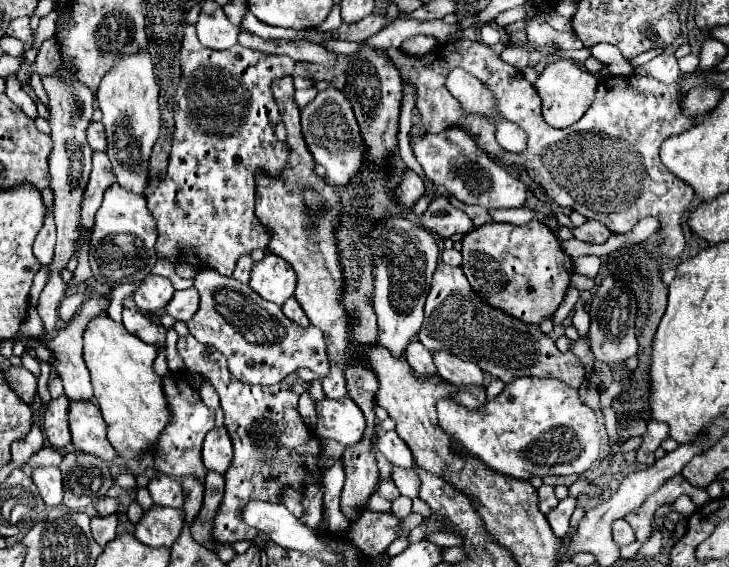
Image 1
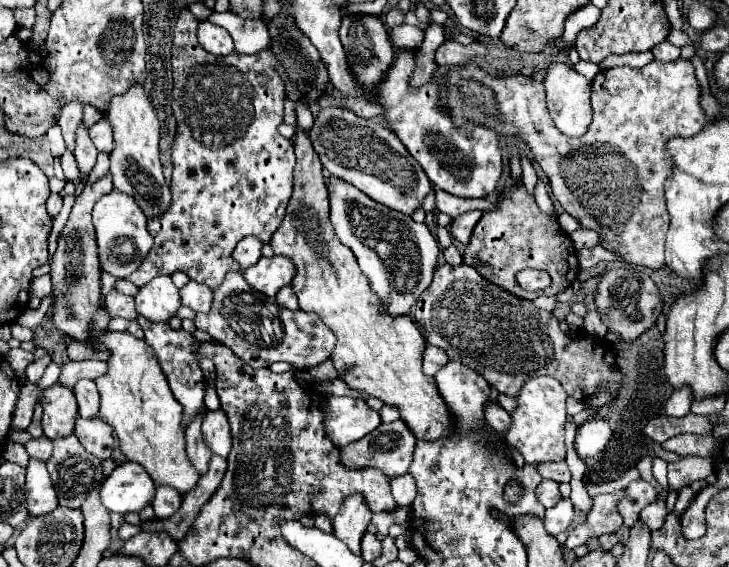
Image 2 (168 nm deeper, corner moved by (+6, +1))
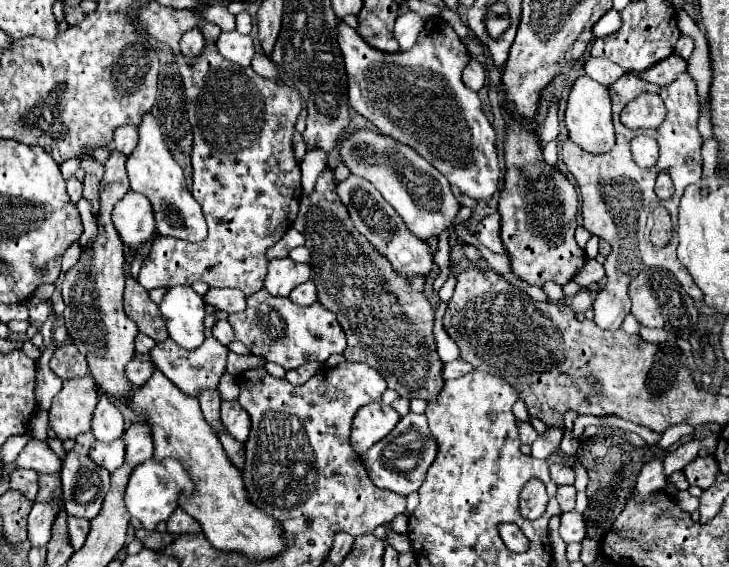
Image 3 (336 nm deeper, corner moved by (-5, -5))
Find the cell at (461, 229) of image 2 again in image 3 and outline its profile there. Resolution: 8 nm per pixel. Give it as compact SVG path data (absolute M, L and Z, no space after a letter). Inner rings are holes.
M498 213L488 215L486 219L482 219L482 223L478 227L478 233L476 233L476 239L480 241L480 245L488 247L490 251L506 255L504 243L500 241L500 215Z

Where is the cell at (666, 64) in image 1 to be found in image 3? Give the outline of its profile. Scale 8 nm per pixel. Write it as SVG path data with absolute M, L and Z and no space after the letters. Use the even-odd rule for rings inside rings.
M682 35L682 37L678 39L678 43L676 43L676 53L678 53L680 57L688 59L692 51L694 51L694 41L692 41L692 37L688 37L688 35Z

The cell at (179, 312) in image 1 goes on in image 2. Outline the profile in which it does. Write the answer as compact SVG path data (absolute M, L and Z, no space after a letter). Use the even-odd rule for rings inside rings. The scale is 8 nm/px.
M189 281L181 289L181 305L193 309L195 313L207 313L211 309L211 301L213 301L213 291L201 283Z

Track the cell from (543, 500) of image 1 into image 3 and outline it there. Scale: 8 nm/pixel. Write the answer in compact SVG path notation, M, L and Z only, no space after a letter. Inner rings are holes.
M560 485L556 499L560 503L562 511L572 511L574 509L574 499L576 499L576 487L574 485Z

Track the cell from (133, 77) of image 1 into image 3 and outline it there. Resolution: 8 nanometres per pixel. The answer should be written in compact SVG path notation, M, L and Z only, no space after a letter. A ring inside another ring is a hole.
M150 113L144 115L138 131L140 131L138 147L132 151L132 155L128 157L128 163L126 163L130 187L134 191L146 195L148 201L152 203L154 217L156 217L156 229L160 235L184 239L190 243L202 241L208 235L208 227L206 227L202 209L196 203L196 199L192 197L192 193L188 191L182 167L172 159L164 139L162 139L156 119Z

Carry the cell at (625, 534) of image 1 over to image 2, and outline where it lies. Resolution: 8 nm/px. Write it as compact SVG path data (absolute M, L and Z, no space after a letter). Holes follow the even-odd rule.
M623 491L611 495L599 495L593 499L593 509L589 517L569 531L569 539L565 541L567 549L575 549L577 545L585 545L591 537L601 537L605 533L617 533L623 525L621 515L615 509L613 495L623 495Z

